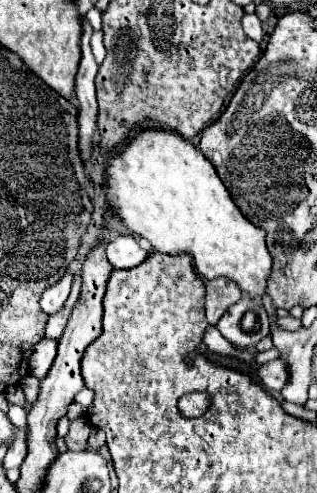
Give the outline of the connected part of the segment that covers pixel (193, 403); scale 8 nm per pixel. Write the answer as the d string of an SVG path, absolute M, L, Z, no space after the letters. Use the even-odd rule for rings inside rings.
M194 392L194 394L186 394L178 400L178 410L184 418L198 418L202 416L210 406L210 400L206 398L206 394Z

